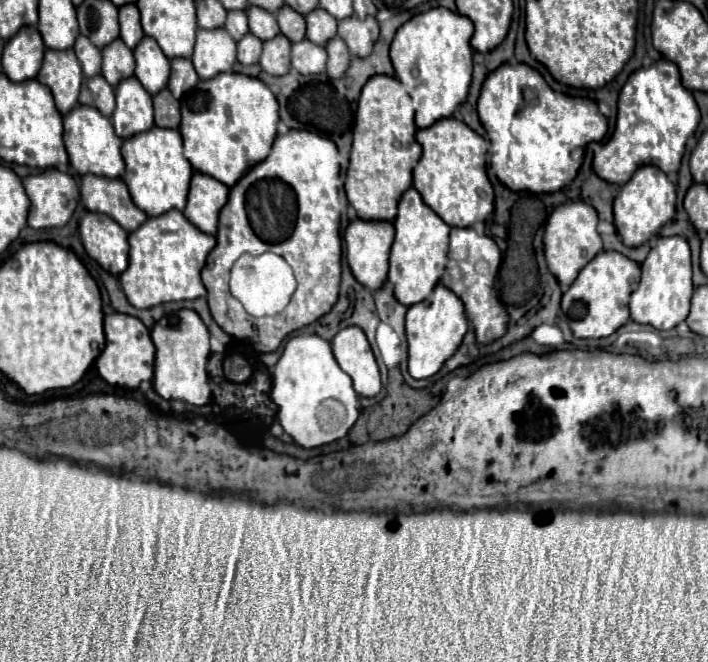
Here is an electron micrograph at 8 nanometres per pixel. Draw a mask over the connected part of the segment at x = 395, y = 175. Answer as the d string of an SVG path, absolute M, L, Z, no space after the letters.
M417 67L411 69L411 75L408 92L399 79L389 75L373 75L361 91L352 129L351 163L345 181L347 199L355 207L359 219L393 221L403 191L411 187L411 171L421 155L421 147L415 141L415 131L419 127L415 127L415 103L411 97L411 85L419 75Z

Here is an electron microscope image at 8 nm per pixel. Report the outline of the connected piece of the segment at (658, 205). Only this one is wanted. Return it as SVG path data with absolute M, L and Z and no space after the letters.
M639 167L635 175L619 189L613 205L615 213L615 227L619 237L627 247L639 247L649 241L667 221L675 215L675 185L673 181L659 171L659 167Z

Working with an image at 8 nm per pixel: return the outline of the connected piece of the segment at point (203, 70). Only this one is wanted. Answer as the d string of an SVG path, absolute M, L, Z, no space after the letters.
M223 27L197 29L197 43L191 61L201 79L211 79L219 73L231 71L237 61L235 39Z

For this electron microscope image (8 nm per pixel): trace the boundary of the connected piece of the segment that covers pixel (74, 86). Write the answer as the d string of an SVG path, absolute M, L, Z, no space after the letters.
M47 49L37 79L39 83L51 89L55 97L55 105L63 115L77 105L83 71L73 49L67 49L67 51Z

